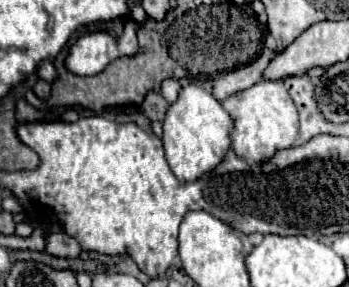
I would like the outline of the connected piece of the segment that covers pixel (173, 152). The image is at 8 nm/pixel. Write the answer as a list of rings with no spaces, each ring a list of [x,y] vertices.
[[[185,84],[179,98],[169,104],[163,120],[163,148],[169,168],[179,180],[197,180],[201,174],[213,170],[231,146],[229,140],[231,116],[221,108],[219,100],[199,84]]]

